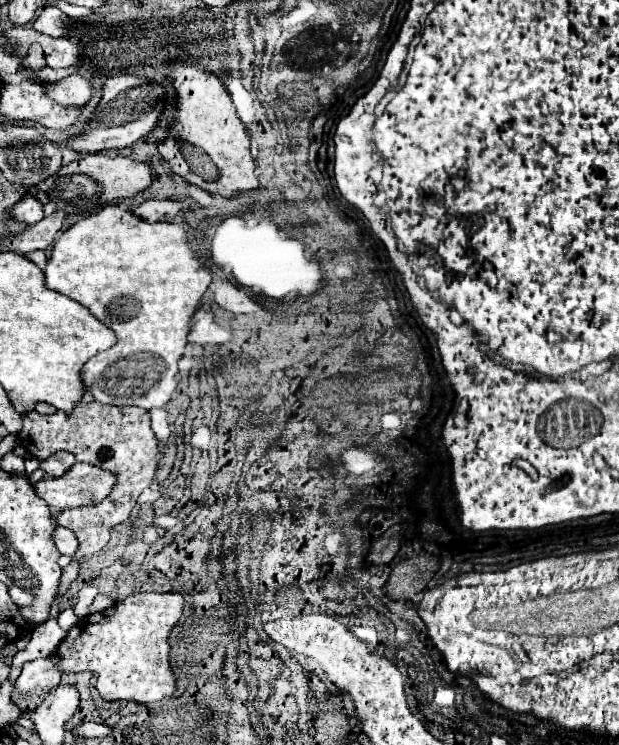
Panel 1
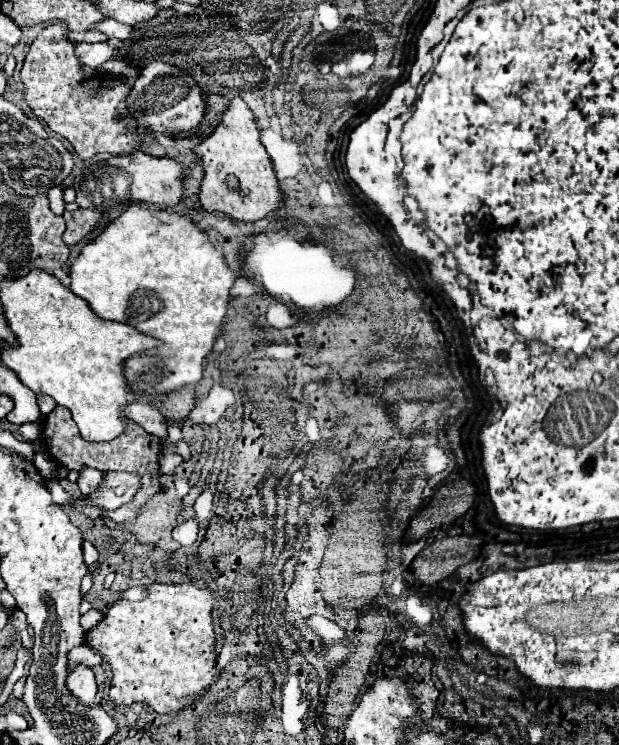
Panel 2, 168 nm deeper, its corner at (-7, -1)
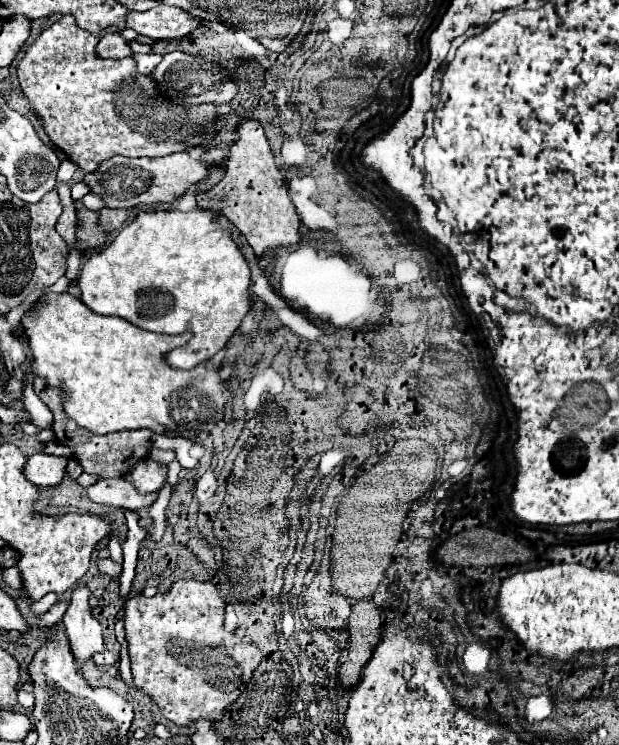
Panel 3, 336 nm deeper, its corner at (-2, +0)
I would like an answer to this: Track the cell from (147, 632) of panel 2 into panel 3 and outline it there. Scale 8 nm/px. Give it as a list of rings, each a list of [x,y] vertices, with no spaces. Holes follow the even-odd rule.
[[[193,579],[177,581],[169,593],[157,593],[155,597],[135,595],[125,605],[125,633],[133,681],[159,705],[161,715],[175,725],[191,725],[199,719],[221,719],[223,713],[239,699],[245,683],[265,659],[261,649],[245,643],[235,631],[225,629],[225,607],[227,603],[217,593],[213,583],[199,583]]]

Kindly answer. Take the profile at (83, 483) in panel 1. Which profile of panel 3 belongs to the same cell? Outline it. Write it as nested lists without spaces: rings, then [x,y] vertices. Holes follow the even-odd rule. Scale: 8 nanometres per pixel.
[[[143,459],[143,463],[137,463],[135,469],[131,469],[125,477],[135,483],[135,487],[139,487],[139,491],[143,493],[153,493],[159,491],[161,485],[167,479],[167,465],[159,465],[151,459]]]

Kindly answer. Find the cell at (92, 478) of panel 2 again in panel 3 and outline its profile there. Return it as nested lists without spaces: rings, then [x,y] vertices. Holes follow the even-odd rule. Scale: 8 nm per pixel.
[[[117,477],[117,479],[101,479],[95,485],[91,485],[89,489],[89,497],[95,503],[105,503],[105,505],[117,505],[123,509],[141,509],[141,507],[149,507],[153,505],[153,501],[157,499],[157,491],[155,493],[147,493],[143,495],[139,489],[135,489],[125,477]]]

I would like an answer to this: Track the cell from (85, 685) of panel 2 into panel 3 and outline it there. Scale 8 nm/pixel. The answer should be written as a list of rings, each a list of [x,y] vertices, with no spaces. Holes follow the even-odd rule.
[[[79,583],[73,591],[71,605],[63,615],[63,625],[67,629],[71,651],[77,661],[87,661],[91,659],[91,655],[105,651],[103,629],[99,621],[91,615],[89,597],[91,591],[87,583]]]

